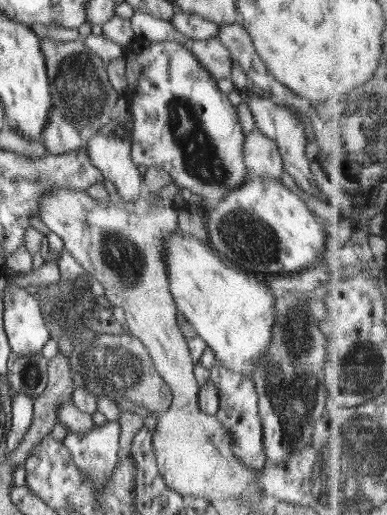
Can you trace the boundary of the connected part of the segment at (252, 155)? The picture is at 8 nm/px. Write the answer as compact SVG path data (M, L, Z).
M255 128L246 132L244 146L245 165L255 176L280 179L285 168L280 151L273 140Z

